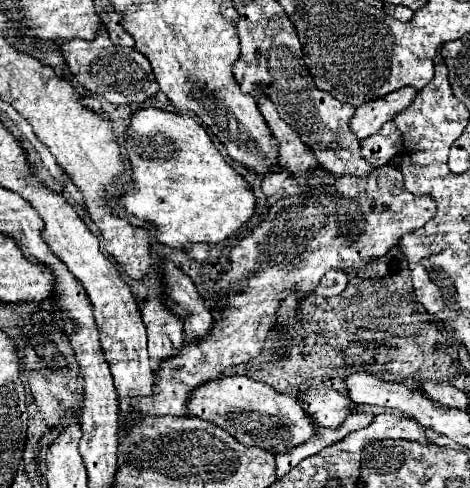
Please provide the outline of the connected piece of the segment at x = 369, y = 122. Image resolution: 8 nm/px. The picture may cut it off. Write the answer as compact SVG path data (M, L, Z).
M404 86L396 92L390 92L378 100L366 102L364 106L356 108L356 114L350 122L350 130L360 138L368 138L376 134L386 122L394 120L396 114L404 112L416 98L418 90L412 86Z

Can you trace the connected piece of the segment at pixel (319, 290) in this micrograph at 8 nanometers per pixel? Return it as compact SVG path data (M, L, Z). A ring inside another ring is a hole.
M328 270L328 272L322 276L320 284L316 286L314 294L316 294L316 296L322 296L322 298L338 296L338 294L346 288L346 284L348 284L348 276L346 276L344 270Z

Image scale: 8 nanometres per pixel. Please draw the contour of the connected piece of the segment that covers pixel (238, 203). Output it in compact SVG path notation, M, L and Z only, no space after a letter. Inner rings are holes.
M144 108L130 116L126 158L132 162L134 184L122 190L122 206L128 214L148 220L158 226L158 240L170 248L184 248L188 244L206 242L218 244L240 230L256 210L256 196L250 184L226 162L218 152L206 130L188 114L164 112L158 108Z

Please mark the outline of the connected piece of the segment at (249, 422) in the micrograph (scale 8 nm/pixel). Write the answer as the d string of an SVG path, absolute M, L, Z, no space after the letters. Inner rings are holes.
M226 376L196 388L196 392L190 396L188 410L192 416L204 418L224 428L238 442L264 448L272 454L286 454L318 432L318 424L308 412L302 410L296 396L280 394L268 384L256 382L246 376Z

